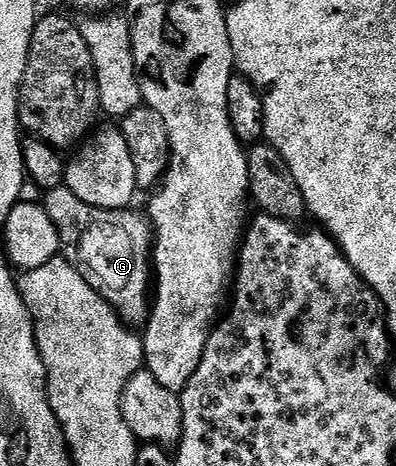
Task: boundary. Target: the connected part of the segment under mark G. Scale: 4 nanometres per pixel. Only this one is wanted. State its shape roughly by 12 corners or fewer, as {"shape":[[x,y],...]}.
{"shape":[[69,188],[41,202],[66,260],[128,326],[149,316],[153,226]]}

